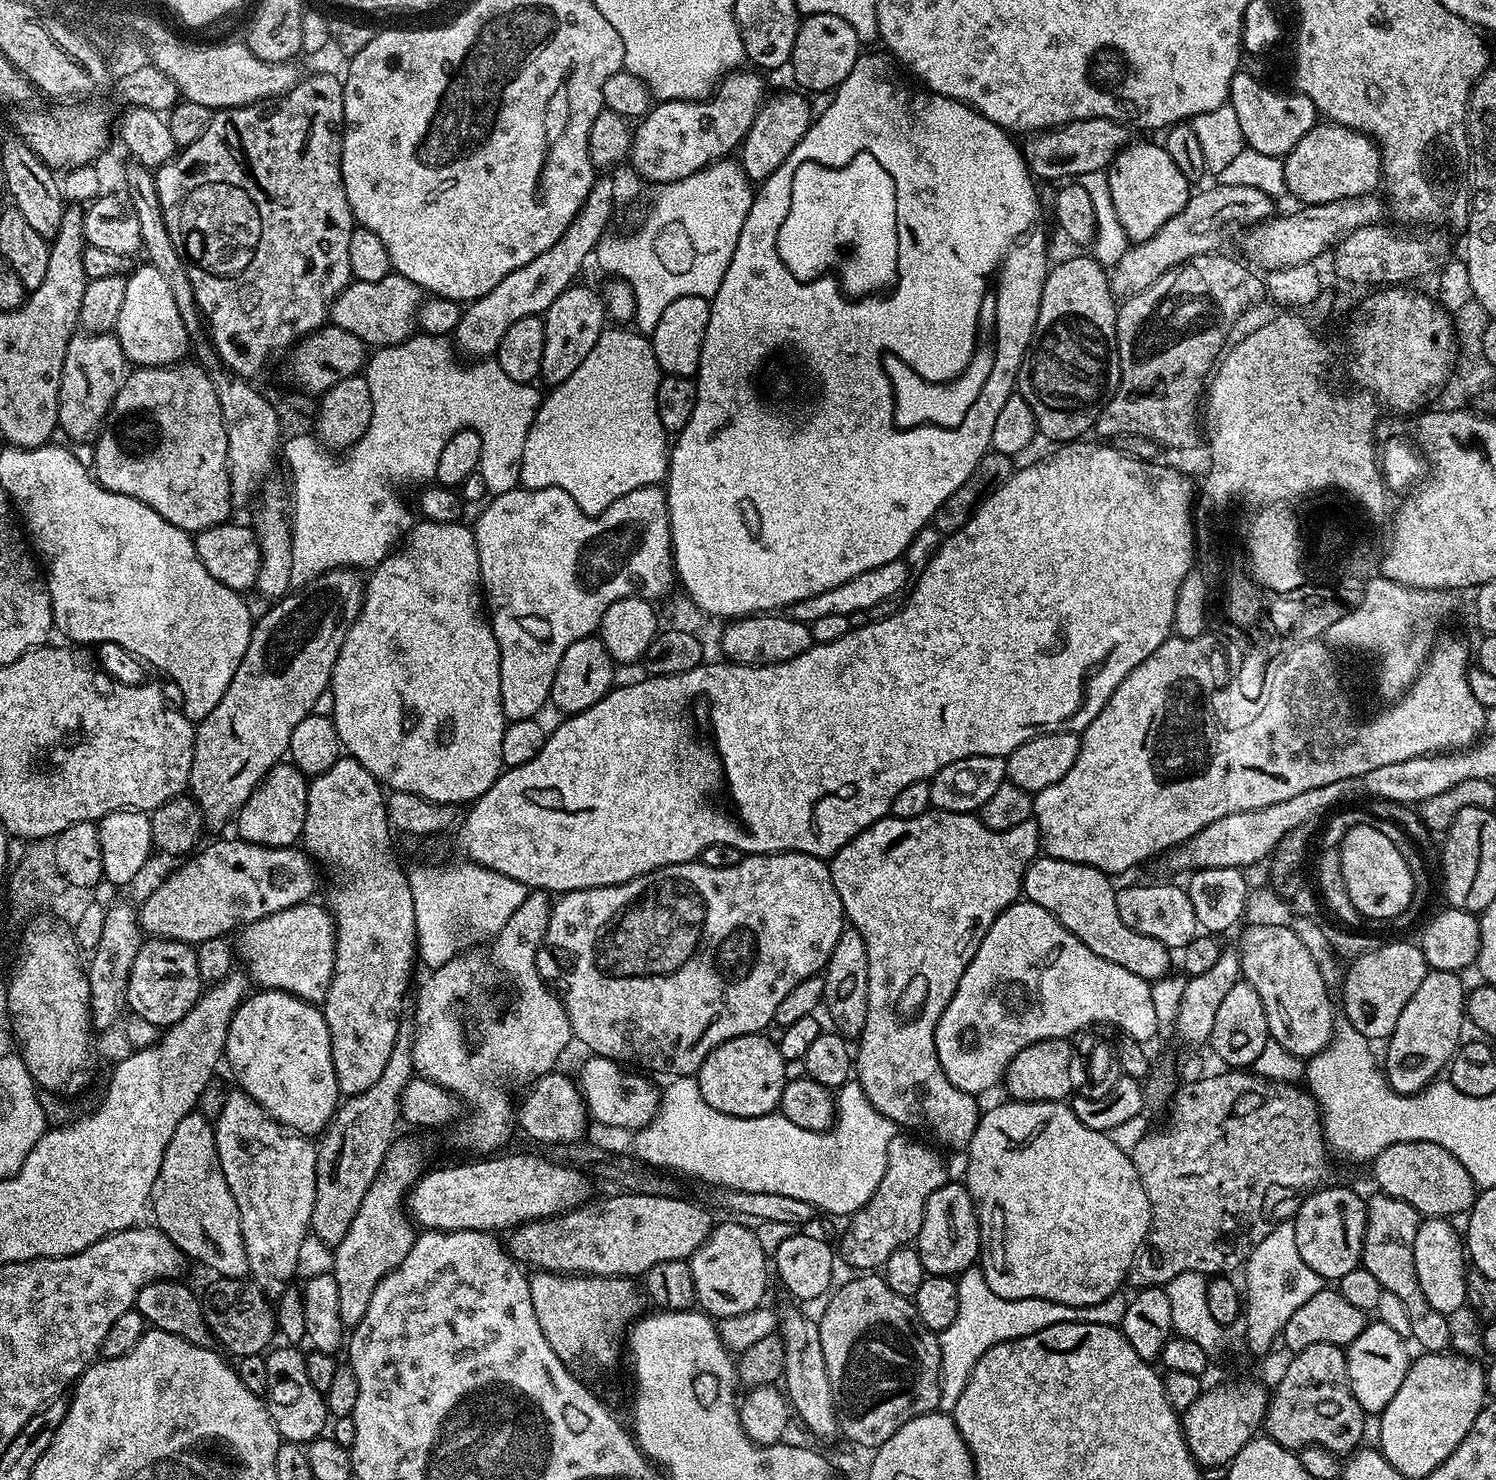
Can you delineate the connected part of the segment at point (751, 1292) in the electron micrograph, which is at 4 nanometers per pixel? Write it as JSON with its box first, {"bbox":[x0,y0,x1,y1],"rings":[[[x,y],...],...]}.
{"bbox":[690,1222,770,1318],"rings":[[[744,1222],[736,1223],[740,1224],[717,1223],[712,1233],[702,1242],[702,1246],[698,1246],[696,1253],[690,1257],[696,1304],[713,1318],[746,1314],[746,1310],[754,1310],[765,1303],[764,1291],[768,1288],[768,1272],[770,1276],[769,1257],[768,1260],[764,1257],[764,1248],[760,1245],[759,1238],[747,1228],[749,1225]]]}

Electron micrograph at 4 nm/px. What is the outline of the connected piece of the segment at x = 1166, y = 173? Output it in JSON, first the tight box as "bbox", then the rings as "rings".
{"bbox":[1106,143,1190,244],"rings":[[[1129,143],[1128,147],[1121,150],[1116,155],[1112,165],[1106,169],[1108,185],[1110,186],[1110,202],[1114,202],[1114,214],[1118,214],[1118,222],[1122,222],[1122,230],[1126,230],[1129,241],[1132,244],[1146,242],[1146,238],[1154,238],[1182,206],[1186,206],[1190,195],[1190,182],[1182,178],[1182,170],[1174,166],[1174,161],[1170,159],[1170,154],[1166,154],[1163,143],[1156,144],[1136,144]]]}

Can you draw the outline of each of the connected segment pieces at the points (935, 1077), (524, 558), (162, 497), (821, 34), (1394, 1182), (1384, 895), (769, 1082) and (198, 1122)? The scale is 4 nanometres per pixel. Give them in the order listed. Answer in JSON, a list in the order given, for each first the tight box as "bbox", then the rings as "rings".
[{"bbox":[830,810,1040,1149],"rings":[[[929,810],[918,818],[898,818],[891,814],[884,816],[866,830],[862,830],[862,834],[858,834],[850,842],[846,842],[846,846],[842,846],[842,850],[838,850],[830,858],[834,890],[838,890],[838,898],[842,898],[847,923],[855,928],[866,944],[869,963],[868,1013],[865,1028],[858,1039],[860,1049],[857,1047],[854,1052],[855,1079],[862,1086],[866,1098],[870,1098],[873,1106],[882,1114],[886,1114],[886,1118],[890,1118],[901,1129],[911,1130],[913,1133],[923,1134],[928,1138],[933,1136],[937,1141],[932,1140],[937,1145],[945,1144],[948,1148],[967,1149],[969,1142],[974,1138],[974,1130],[982,1115],[982,1108],[976,1105],[977,1097],[958,1090],[958,1086],[951,1084],[938,1062],[938,1050],[934,1044],[938,1018],[942,1018],[942,1010],[946,1010],[950,998],[954,998],[954,990],[958,990],[958,982],[962,982],[962,974],[966,970],[966,966],[970,966],[974,954],[978,954],[978,946],[982,946],[982,938],[986,938],[990,926],[994,926],[994,922],[1005,908],[1017,903],[1022,892],[1026,870],[1032,865],[1040,851],[1040,827],[1036,824],[1035,819],[1022,822],[1022,826],[1014,826],[1014,830],[1009,832],[999,832],[987,828],[980,821],[979,815],[971,812]]]},{"bbox":[474,484,677,722],"rings":[[[648,484],[644,488],[630,490],[630,494],[618,498],[618,502],[606,506],[606,510],[602,510],[596,516],[588,516],[576,505],[574,498],[570,498],[570,494],[566,494],[566,490],[561,488],[526,488],[517,486],[511,488],[509,492],[493,495],[480,510],[480,517],[477,518],[476,524],[474,523],[476,545],[478,546],[478,566],[480,567],[482,592],[486,597],[486,608],[490,613],[492,633],[498,642],[498,650],[500,651],[500,681],[502,682],[504,719],[508,722],[531,720],[539,717],[541,715],[539,712],[543,710],[544,704],[546,708],[549,703],[554,674],[558,670],[558,662],[562,662],[562,654],[566,654],[567,648],[574,646],[574,642],[593,635],[599,629],[606,610],[609,610],[610,606],[614,605],[614,602],[618,602],[619,599],[629,599],[632,596],[638,596],[649,602],[656,602],[661,598],[667,597],[672,592],[670,591],[672,584],[674,588],[677,579],[672,558],[668,493],[663,487]]]},{"bbox":[90,363,234,534],"rings":[[[188,363],[169,364],[164,368],[142,368],[136,366],[125,375],[124,385],[118,390],[118,394],[108,411],[108,418],[104,421],[98,435],[95,437],[94,445],[96,444],[96,449],[92,452],[90,464],[94,469],[96,481],[103,488],[118,494],[126,494],[130,498],[138,498],[138,502],[146,502],[146,506],[150,506],[150,510],[158,510],[158,514],[162,514],[162,518],[166,518],[166,522],[178,526],[183,532],[195,534],[206,530],[210,526],[218,526],[225,523],[231,517],[228,515],[234,511],[234,505],[232,502],[232,487],[228,477],[226,426],[222,418],[222,406],[218,406],[218,394],[212,385],[211,375],[199,363]]]},{"bbox":[790,14,862,93],"rings":[[[834,14],[805,15],[800,21],[798,38],[794,38],[794,50],[790,61],[792,76],[805,93],[831,93],[846,79],[850,70],[854,70],[854,62],[862,55],[862,45],[858,34],[854,34],[854,26],[850,22],[842,22]]]},{"bbox":[1370,1142,1478,1218],"rings":[[[1398,1142],[1394,1146],[1386,1146],[1386,1150],[1371,1161],[1370,1168],[1380,1187],[1377,1189],[1383,1195],[1406,1201],[1424,1218],[1453,1218],[1459,1212],[1467,1213],[1478,1195],[1466,1166],[1462,1166],[1450,1150],[1434,1146],[1434,1142]]]},{"bbox":[1338,822,1415,920],"rings":[[[1358,822],[1342,838],[1338,845],[1342,862],[1342,878],[1346,882],[1346,894],[1360,911],[1361,917],[1372,920],[1392,920],[1408,907],[1413,907],[1415,882],[1411,867],[1403,860],[1394,842],[1390,842],[1375,823]]]},{"bbox":[696,1035,789,1118],"rings":[[[767,1035],[739,1036],[722,1042],[706,1054],[696,1081],[702,1098],[722,1110],[722,1114],[754,1118],[775,1113],[780,1107],[782,1090],[789,1079],[789,1065],[782,1058],[779,1043],[767,1040]]]},{"bbox":[150,1110,247,1278],"rings":[[[193,1110],[186,1118],[182,1118],[182,1122],[178,1122],[178,1130],[174,1130],[174,1138],[170,1138],[170,1146],[166,1146],[166,1154],[162,1158],[162,1170],[158,1170],[158,1178],[152,1187],[150,1212],[156,1215],[155,1227],[165,1232],[170,1242],[177,1244],[189,1261],[197,1260],[198,1263],[213,1268],[216,1271],[213,1273],[220,1278],[240,1278],[247,1273],[246,1247],[243,1246],[238,1206],[235,1205],[234,1195],[231,1194],[223,1176],[213,1125],[207,1115]]]}]

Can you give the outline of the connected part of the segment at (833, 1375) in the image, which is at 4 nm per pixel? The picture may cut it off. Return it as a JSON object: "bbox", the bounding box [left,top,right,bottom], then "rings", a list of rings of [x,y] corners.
{"bbox":[818,1275,940,1449],"rings":[[[883,1275],[854,1276],[827,1297],[828,1305],[818,1316],[818,1323],[839,1431],[853,1445],[877,1449],[898,1429],[906,1426],[906,1422],[939,1409],[940,1337],[925,1326],[922,1318],[918,1318],[916,1305],[909,1297],[894,1294],[894,1290],[886,1286]]]}

